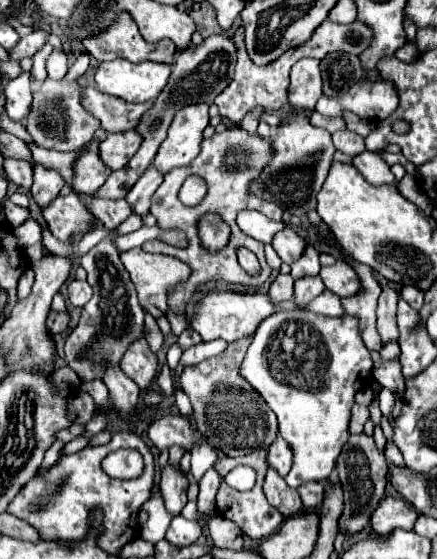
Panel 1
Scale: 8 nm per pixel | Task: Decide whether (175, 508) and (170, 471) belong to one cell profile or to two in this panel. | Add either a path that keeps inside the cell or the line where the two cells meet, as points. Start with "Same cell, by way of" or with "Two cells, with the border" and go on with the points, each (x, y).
Same cell, by way of (171, 490)

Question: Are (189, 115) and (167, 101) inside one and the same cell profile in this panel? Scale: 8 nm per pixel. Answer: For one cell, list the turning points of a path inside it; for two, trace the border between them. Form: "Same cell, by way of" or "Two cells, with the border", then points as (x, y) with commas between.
Two cells, with the border (153, 163), (160, 144), (167, 138), (167, 131), (174, 116), (184, 106), (199, 103), (209, 105)

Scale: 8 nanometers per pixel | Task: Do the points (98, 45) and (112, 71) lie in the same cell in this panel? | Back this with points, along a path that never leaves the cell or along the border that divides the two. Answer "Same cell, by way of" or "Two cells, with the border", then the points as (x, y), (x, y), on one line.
Two cells, with the border (96, 64), (105, 61), (112, 61), (115, 59), (126, 59), (130, 62), (133, 62), (134, 64), (150, 61), (171, 65)

